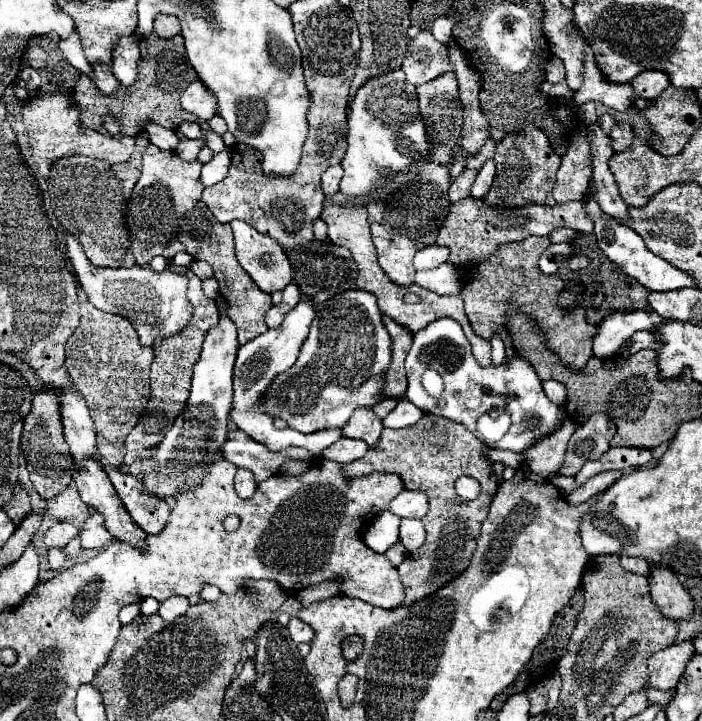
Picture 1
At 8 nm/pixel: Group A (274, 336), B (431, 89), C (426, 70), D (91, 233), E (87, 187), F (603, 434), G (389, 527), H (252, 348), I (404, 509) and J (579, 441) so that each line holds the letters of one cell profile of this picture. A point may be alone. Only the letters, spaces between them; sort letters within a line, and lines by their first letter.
A H
B
C
D E
F J
G
I

